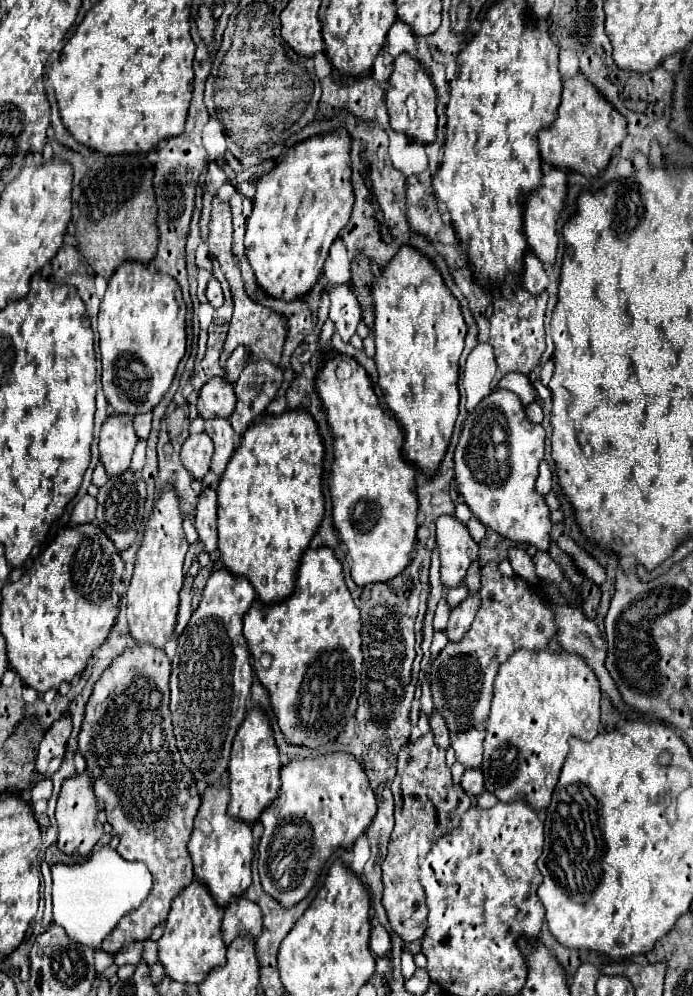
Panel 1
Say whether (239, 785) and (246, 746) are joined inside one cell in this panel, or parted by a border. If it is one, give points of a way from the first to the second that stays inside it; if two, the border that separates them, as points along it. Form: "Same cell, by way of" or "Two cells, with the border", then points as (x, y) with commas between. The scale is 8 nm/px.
Same cell, by way of (244, 786)

